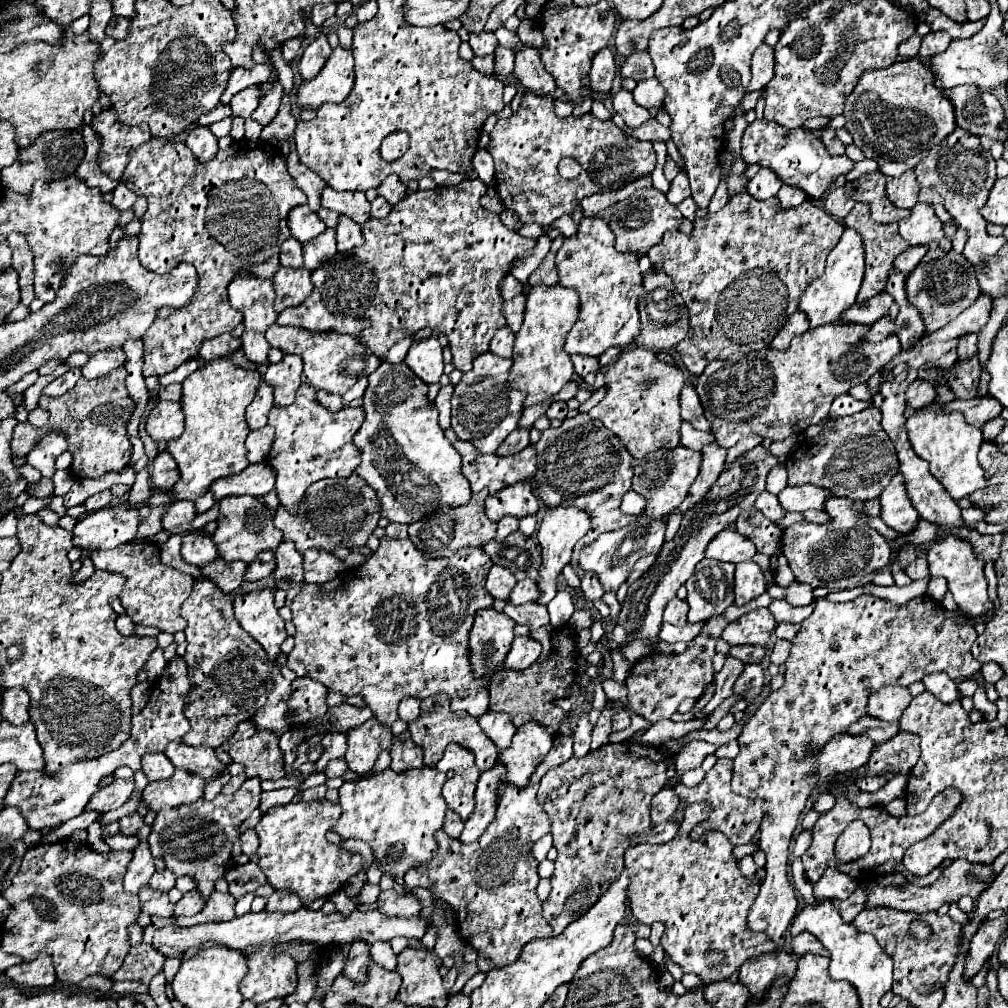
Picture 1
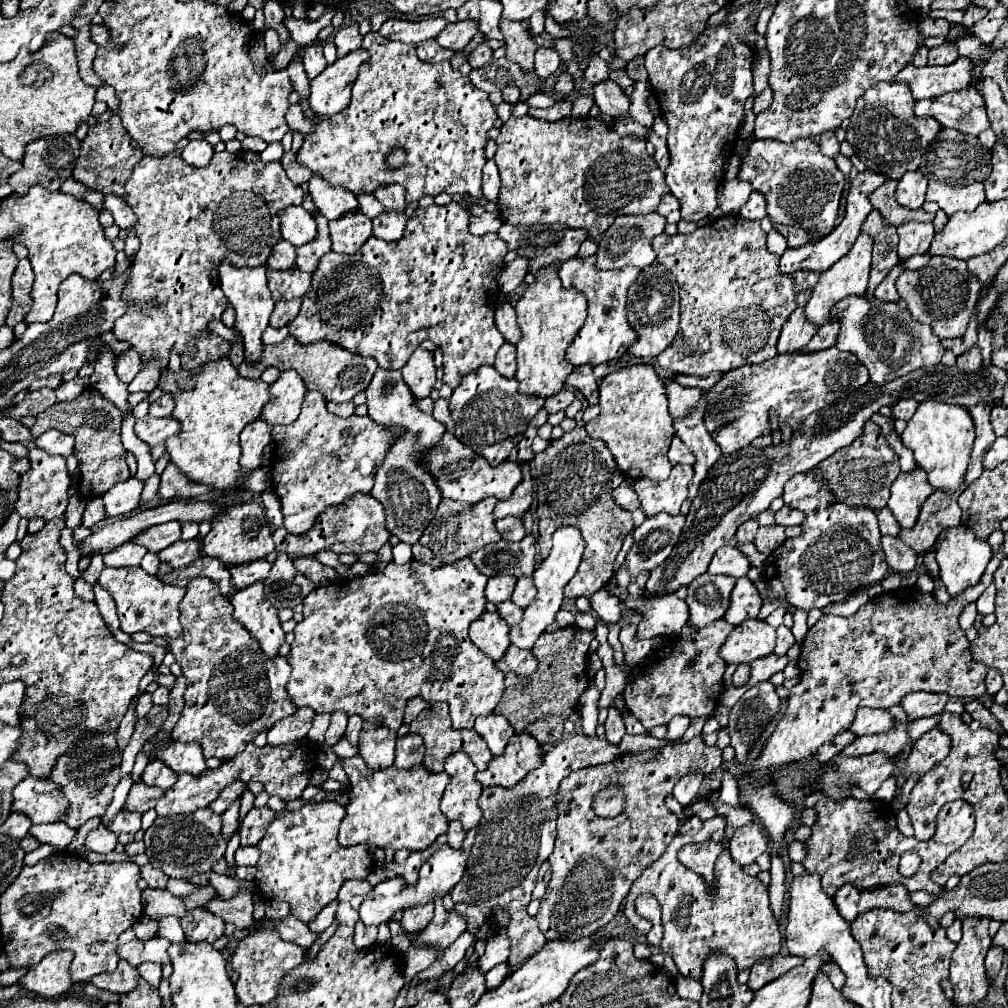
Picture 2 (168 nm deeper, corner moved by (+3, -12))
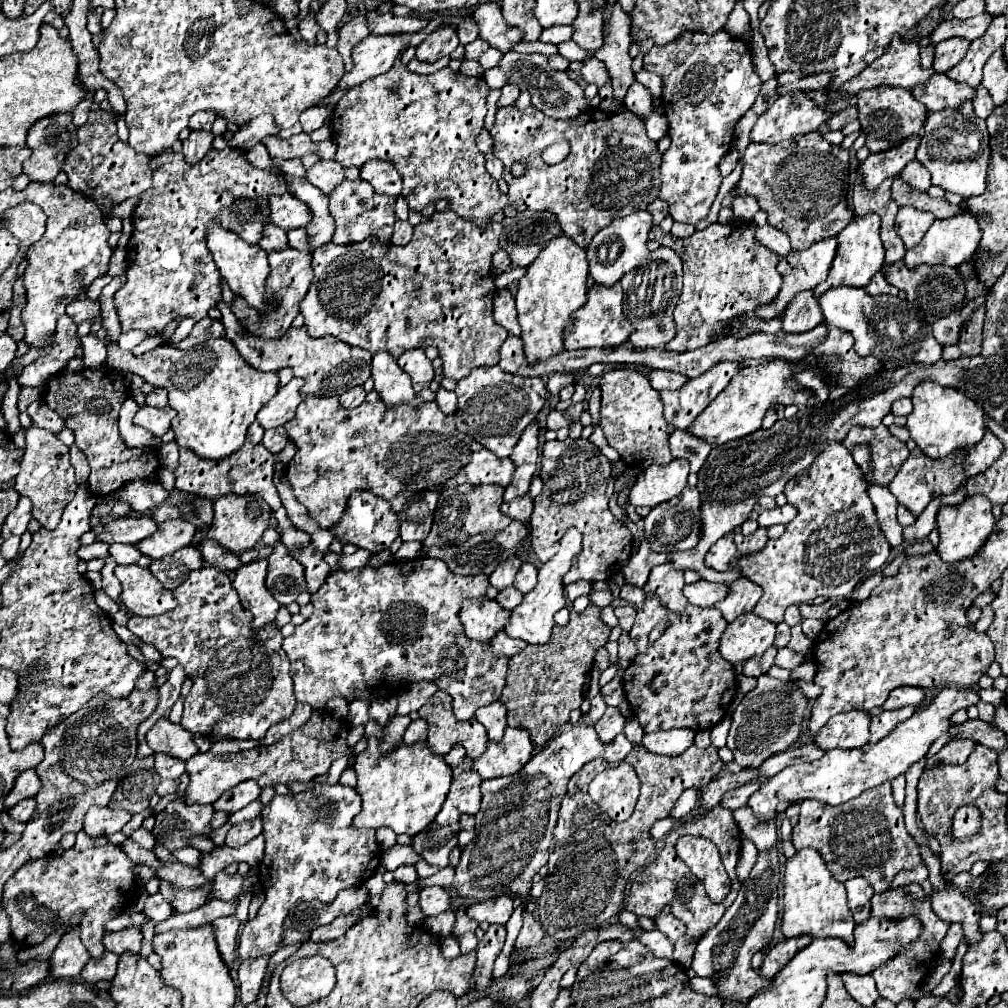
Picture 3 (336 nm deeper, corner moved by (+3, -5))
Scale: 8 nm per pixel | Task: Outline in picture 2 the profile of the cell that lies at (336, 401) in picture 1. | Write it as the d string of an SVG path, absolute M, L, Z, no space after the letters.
M352 401L350 403L328 403L328 407L338 417L350 417L354 413L354 409L356 409L356 405Z

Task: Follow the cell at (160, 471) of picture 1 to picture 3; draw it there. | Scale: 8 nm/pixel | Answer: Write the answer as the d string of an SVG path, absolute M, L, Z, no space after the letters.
M252 422L248 428L248 436L244 446L230 454L230 458L222 458L222 462L206 462L204 458L196 458L196 454L192 450L180 448L180 464L174 470L174 478L176 478L176 488L182 492L190 492L196 496L204 496L204 498L220 498L224 494L260 494L270 508L276 512L276 520L280 522L280 534L282 534L282 544L294 552L294 550L302 550L310 544L310 536L304 530L296 530L294 524L288 520L286 510L282 508L282 502L278 498L278 492L272 484L272 474L274 474L274 458L272 454L266 450L266 446L262 444L262 434L264 428L258 422Z

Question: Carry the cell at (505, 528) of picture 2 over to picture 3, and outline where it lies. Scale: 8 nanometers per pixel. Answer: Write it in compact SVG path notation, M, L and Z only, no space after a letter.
M526 494L522 498L516 498L514 502L504 502L500 508L502 508L502 514L506 514L508 518L526 524L530 520L530 514L532 514L532 500Z

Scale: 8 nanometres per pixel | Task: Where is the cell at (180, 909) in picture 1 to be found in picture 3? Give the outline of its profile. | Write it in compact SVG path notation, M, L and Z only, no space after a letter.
M222 916L210 924L214 928L214 938L216 938L220 954L224 956L224 962L232 964L236 960L234 948L236 948L236 934L238 934L240 922L236 920L236 916Z

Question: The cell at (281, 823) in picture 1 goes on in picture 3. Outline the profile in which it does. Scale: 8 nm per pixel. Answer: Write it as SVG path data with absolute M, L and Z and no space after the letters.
M318 782L310 792L274 796L262 808L266 850L258 866L260 884L264 890L264 904L254 920L242 928L238 942L238 960L254 960L272 956L280 950L284 918L288 910L300 902L334 902L336 894L344 888L358 886L368 880L380 866L380 846L376 844L374 830L356 830L350 826L352 818L360 812L360 796L354 788Z

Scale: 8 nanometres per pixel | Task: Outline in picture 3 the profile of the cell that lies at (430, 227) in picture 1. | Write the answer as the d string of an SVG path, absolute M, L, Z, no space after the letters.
M436 210L432 216L422 218L422 222L418 226L414 226L414 238L406 244L406 246L384 246L378 242L378 238L366 238L366 242L358 242L358 244L350 244L350 246L338 246L328 242L326 246L320 246L318 250L312 252L312 268L314 268L314 280L312 286L306 294L306 298L300 302L300 314L306 320L306 332L312 334L312 338L320 338L320 336L336 336L338 340L350 344L350 346L358 346L364 348L372 354L388 350L394 358L398 358L404 350L408 348L426 348L426 346L436 346L440 352L440 358L446 366L446 378L452 380L460 380L464 376L468 376L474 368L478 366L494 366L498 364L498 350L502 346L502 342L508 338L508 332L498 326L492 318L492 298L496 294L496 286L494 286L494 274L492 274L492 256L498 252L500 238L502 232L502 224L500 222L492 222L486 228L474 228L474 224L470 224L464 218L458 218L454 214L454 210Z

